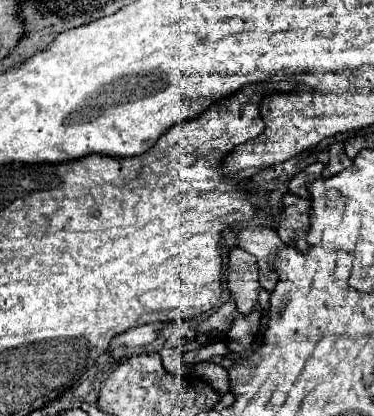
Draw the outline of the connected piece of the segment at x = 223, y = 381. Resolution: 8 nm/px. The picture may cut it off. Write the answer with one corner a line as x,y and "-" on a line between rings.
209,361
197,363
197,365
193,367
193,371
195,371
195,375
203,377
203,379
205,379
213,389
217,389
221,395
229,392
230,385
229,379
227,379
227,369
221,367
219,363
209,363

